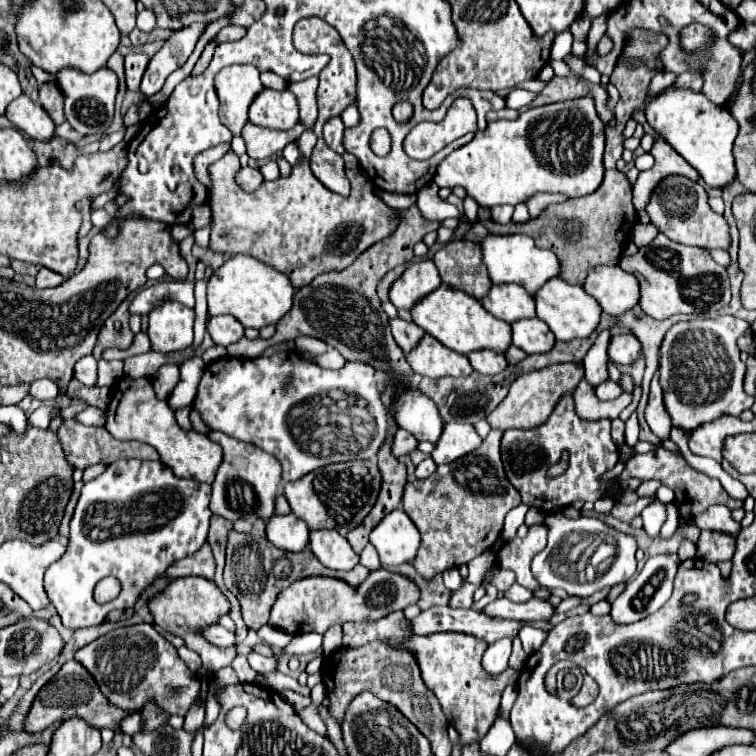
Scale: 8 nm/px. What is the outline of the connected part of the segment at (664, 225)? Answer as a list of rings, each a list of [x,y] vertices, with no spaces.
[[[682,175],[664,177],[658,183],[658,187],[654,189],[654,193],[650,195],[650,201],[646,205],[646,213],[650,217],[650,223],[660,233],[664,233],[666,237],[670,237],[676,243],[694,245],[694,247],[708,247],[708,249],[712,249],[712,247],[726,249],[730,243],[726,219],[712,211],[712,207],[708,205],[708,195],[704,191],[704,187],[688,177],[682,177]]]

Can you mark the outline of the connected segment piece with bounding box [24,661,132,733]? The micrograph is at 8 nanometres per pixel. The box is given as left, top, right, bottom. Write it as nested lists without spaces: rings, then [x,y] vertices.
[[[68,661],[62,665],[62,669],[56,673],[56,677],[52,677],[48,681],[48,689],[46,685],[38,691],[36,699],[32,701],[32,707],[24,719],[24,731],[26,733],[42,733],[46,727],[50,727],[56,721],[62,719],[72,719],[72,717],[80,717],[80,719],[88,719],[92,727],[98,729],[112,729],[114,733],[120,733],[120,723],[122,719],[126,719],[132,713],[126,713],[124,709],[112,707],[106,697],[100,693],[98,685],[94,683],[92,675],[76,661]]]

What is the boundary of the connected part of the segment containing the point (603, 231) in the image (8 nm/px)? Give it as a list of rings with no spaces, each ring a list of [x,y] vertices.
[[[618,169],[606,171],[602,185],[594,193],[578,199],[568,199],[558,205],[550,205],[540,213],[540,217],[530,219],[526,223],[494,223],[490,221],[488,209],[480,209],[478,215],[482,219],[482,225],[494,235],[514,235],[524,231],[534,239],[540,249],[554,251],[562,265],[560,277],[572,285],[582,285],[590,267],[616,265],[622,255],[624,241],[630,237],[630,231],[636,223],[636,211],[632,207],[632,185],[628,183],[626,175]]]

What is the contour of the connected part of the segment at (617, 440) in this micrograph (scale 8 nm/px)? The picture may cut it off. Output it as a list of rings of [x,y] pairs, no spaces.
[[[616,418],[611,422],[611,436],[614,443],[621,447],[625,444],[624,442],[624,430],[625,430],[625,422],[620,418]]]

